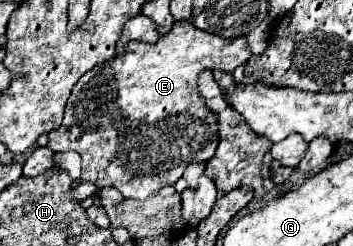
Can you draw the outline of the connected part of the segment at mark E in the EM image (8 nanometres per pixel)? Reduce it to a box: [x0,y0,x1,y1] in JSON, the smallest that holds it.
[49,22,251,200]

